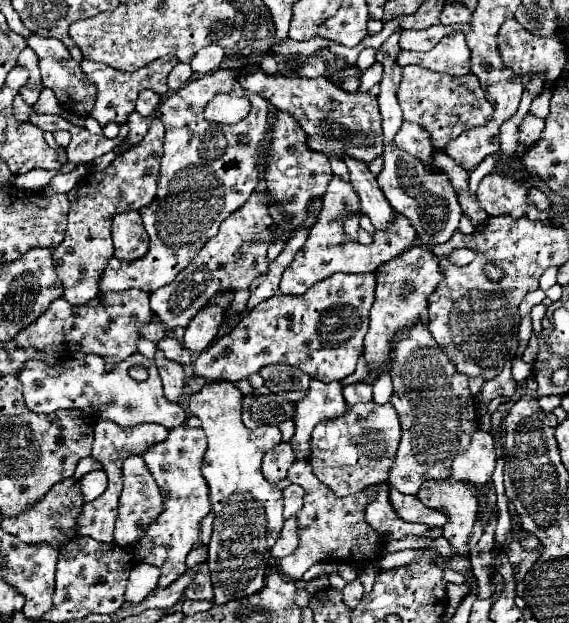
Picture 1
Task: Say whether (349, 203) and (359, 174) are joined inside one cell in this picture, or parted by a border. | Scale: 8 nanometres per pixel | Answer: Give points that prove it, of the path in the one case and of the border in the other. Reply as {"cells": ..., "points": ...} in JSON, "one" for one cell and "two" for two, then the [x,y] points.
{"cells":"two","points":[[349,182],[352,184],[353,190],[356,191],[356,193],[358,194],[359,206],[360,209],[362,209],[362,214]]}

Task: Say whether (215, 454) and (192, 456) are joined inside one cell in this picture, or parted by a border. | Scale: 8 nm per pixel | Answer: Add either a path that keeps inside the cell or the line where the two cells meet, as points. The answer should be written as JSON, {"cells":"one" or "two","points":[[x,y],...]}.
{"cells":"two","points":[[201,428],[206,432],[207,437],[207,449],[202,459],[201,472],[209,489],[211,511]]}

